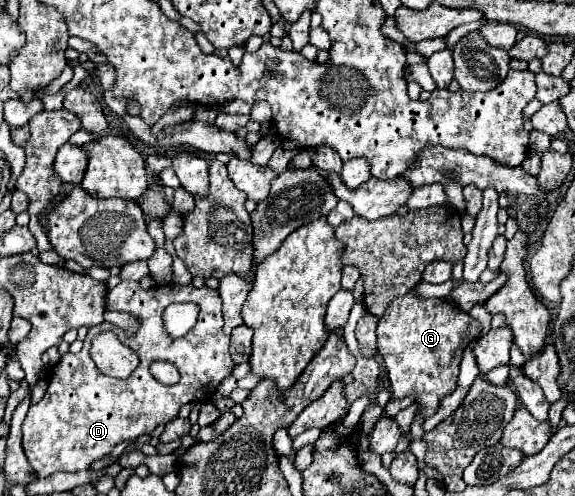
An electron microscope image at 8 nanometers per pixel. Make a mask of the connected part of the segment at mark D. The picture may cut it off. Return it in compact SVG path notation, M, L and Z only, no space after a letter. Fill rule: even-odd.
M123 280L121 284L117 284L115 288L111 288L107 292L105 308L107 310L135 308L135 314L137 316L143 316L143 328L133 338L127 338L119 326L113 326L113 324L93 326L93 328L89 328L89 334L85 338L83 350L79 354L71 354L71 352L63 354L61 360L53 366L51 376L49 376L49 388L47 388L45 398L39 402L39 408L29 408L27 418L23 422L23 450L25 450L25 456L27 456L33 472L37 474L37 478L47 478L47 476L51 476L53 472L59 472L59 470L63 470L63 472L89 470L95 460L107 458L117 444L135 440L141 434L151 434L157 424L165 424L165 422L173 420L179 414L179 408L183 404L187 404L191 400L201 400L201 402L211 400L213 394L215 394L215 390L217 390L217 386L219 386L219 382L231 374L233 360L231 360L231 354L229 354L229 336L223 334L223 314L221 314L221 298L219 298L219 292L209 290L207 286L205 288L195 288L191 284L189 286L165 284L165 286L153 286L151 290L143 290L139 286L139 282ZM171 302L195 302L201 308L199 320L197 320L195 328L187 336L183 336L179 340L169 338L169 334L163 330L163 322L161 322L161 312ZM101 330L115 332L117 338L123 344L131 346L137 352L137 356L139 356L141 362L139 362L139 366L135 368L135 372L129 378L117 380L117 378L105 376L103 372L99 372L99 368L91 360L91 354L89 354L91 340ZM157 360L175 364L179 368L181 380L177 384L173 384L173 386L165 386L165 384L157 382L153 378L153 374L149 372L151 362L157 362Z

